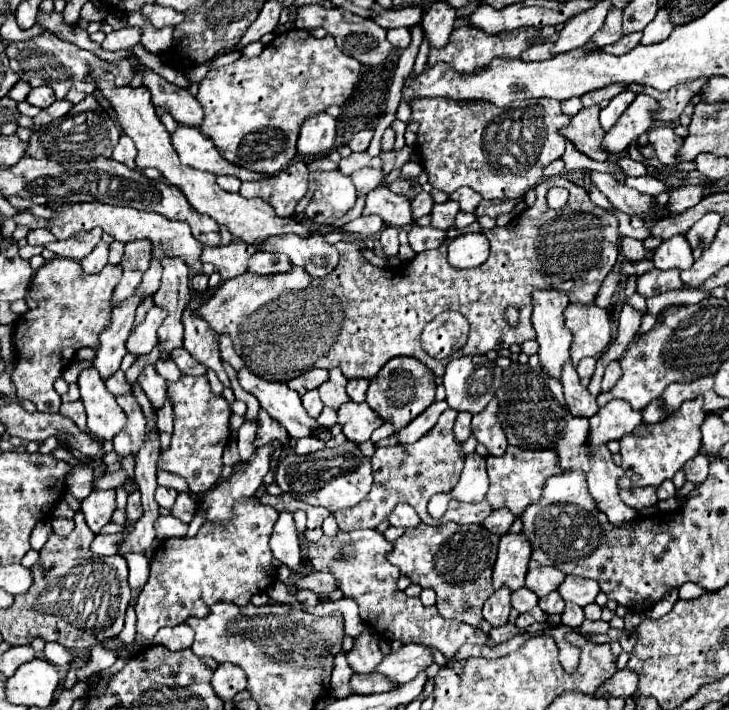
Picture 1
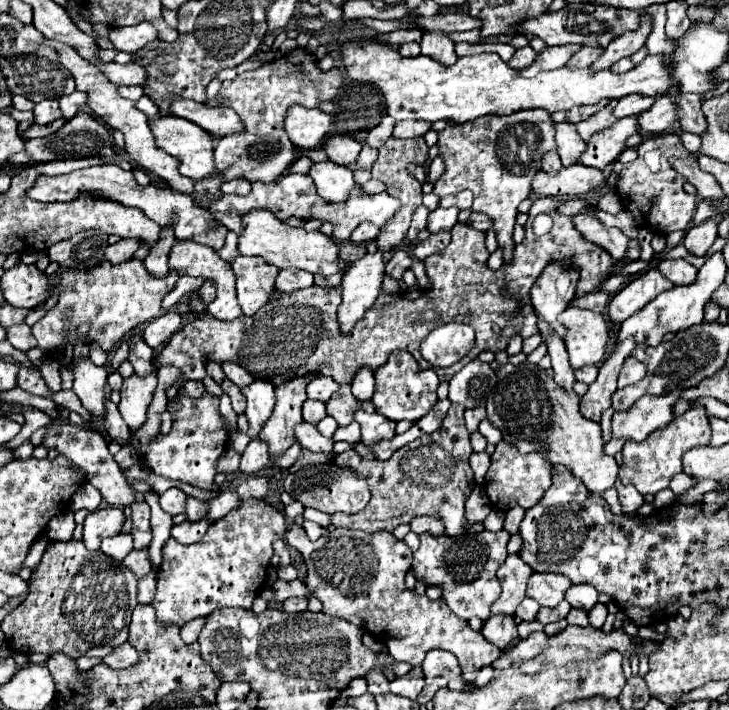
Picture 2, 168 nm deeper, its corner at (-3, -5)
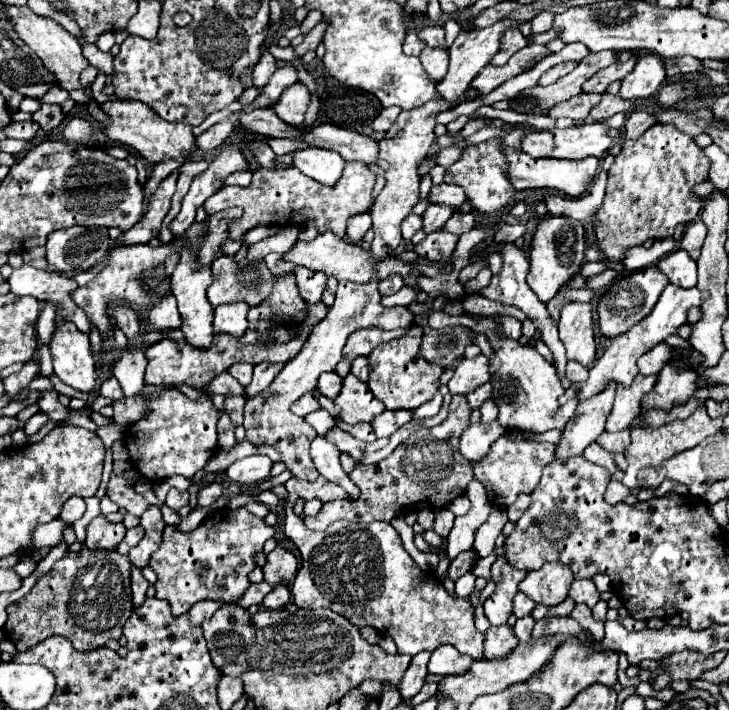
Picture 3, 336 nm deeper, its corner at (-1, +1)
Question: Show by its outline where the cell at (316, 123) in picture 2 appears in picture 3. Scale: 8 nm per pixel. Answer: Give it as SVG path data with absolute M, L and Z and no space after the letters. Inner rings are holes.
M298 81L284 89L284 93L274 105L274 111L288 125L300 127L304 123L304 113L308 109L308 103L310 103L310 91Z

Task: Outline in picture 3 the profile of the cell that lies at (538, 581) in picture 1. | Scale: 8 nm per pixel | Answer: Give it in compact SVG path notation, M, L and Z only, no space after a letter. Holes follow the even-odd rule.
M548 563L538 571L530 571L520 583L520 591L540 605L558 605L566 599L570 583L574 581L572 571L560 563Z

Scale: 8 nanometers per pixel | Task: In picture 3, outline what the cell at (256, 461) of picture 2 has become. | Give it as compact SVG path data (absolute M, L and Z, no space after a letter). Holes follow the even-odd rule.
M254 455L232 463L226 469L226 475L236 485L258 485L270 477L272 461L264 455Z

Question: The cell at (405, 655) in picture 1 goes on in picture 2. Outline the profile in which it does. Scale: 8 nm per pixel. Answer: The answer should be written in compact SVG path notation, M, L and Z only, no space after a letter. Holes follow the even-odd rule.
M432 649L426 653L426 659L422 661L422 673L426 681L432 681L434 677L454 679L460 675L460 667L458 667L456 657L450 655L450 651Z

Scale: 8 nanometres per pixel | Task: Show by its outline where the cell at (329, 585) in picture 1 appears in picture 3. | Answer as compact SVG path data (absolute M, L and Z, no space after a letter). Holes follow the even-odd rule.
M262 581L262 583L252 583L252 585L246 589L244 597L240 597L240 601L236 601L236 605L244 607L244 609L248 609L250 605L258 605L272 589L274 589L274 587L272 587L270 583L266 583L266 581Z

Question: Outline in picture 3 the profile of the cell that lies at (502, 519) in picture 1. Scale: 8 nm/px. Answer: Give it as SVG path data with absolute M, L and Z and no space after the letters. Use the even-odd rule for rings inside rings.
M520 495L520 497L508 507L508 517L510 517L510 521L516 523L516 521L522 517L522 513L528 509L528 505L530 505L530 495Z

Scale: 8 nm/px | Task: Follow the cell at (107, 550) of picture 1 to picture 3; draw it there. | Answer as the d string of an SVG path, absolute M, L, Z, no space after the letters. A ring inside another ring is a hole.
M138 525L138 527L132 527L132 529L128 529L126 531L126 537L124 537L124 541L118 545L118 551L120 553L128 553L132 547L136 547L138 543L140 543L140 539L144 537L144 529Z

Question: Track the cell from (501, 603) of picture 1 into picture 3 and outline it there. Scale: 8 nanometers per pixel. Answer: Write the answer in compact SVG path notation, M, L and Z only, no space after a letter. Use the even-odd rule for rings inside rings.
M500 625L500 627L490 627L486 631L486 643L484 643L484 659L492 657L508 657L512 649L518 645L518 639L512 633L512 627Z

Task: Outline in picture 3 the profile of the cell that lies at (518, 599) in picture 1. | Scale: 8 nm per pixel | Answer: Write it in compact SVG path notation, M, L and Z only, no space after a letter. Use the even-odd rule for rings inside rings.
M516 593L516 597L514 597L514 615L520 619L520 617L524 617L524 615L530 615L532 613L532 609L536 607L536 603L528 597L528 595L524 595L524 593Z

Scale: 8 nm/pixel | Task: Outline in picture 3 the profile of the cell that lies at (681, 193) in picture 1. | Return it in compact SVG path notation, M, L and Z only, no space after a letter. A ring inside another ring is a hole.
M656 123L638 141L624 141L620 155L616 155L608 171L606 197L600 209L596 209L594 229L596 229L596 239L598 239L598 251L602 253L602 257L612 263L622 263L628 247L644 245L644 241L648 239L670 237L676 225L694 221L704 207L704 199L700 199L694 193L694 187L708 179L708 169L710 169L710 161L704 155L702 147L694 143L692 135L678 131L674 125Z

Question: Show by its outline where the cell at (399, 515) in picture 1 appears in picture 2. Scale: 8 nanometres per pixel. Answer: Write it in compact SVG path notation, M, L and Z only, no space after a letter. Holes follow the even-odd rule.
M416 517L414 521L410 521L410 529L416 535L422 535L422 533L430 533L430 535L438 535L438 537L444 535L442 523L436 517Z

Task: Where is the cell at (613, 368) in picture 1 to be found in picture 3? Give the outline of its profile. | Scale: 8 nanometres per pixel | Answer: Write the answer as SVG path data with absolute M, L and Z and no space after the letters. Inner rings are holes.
M660 343L638 359L638 369L642 375L656 375L670 359L672 359L672 347L668 343Z

